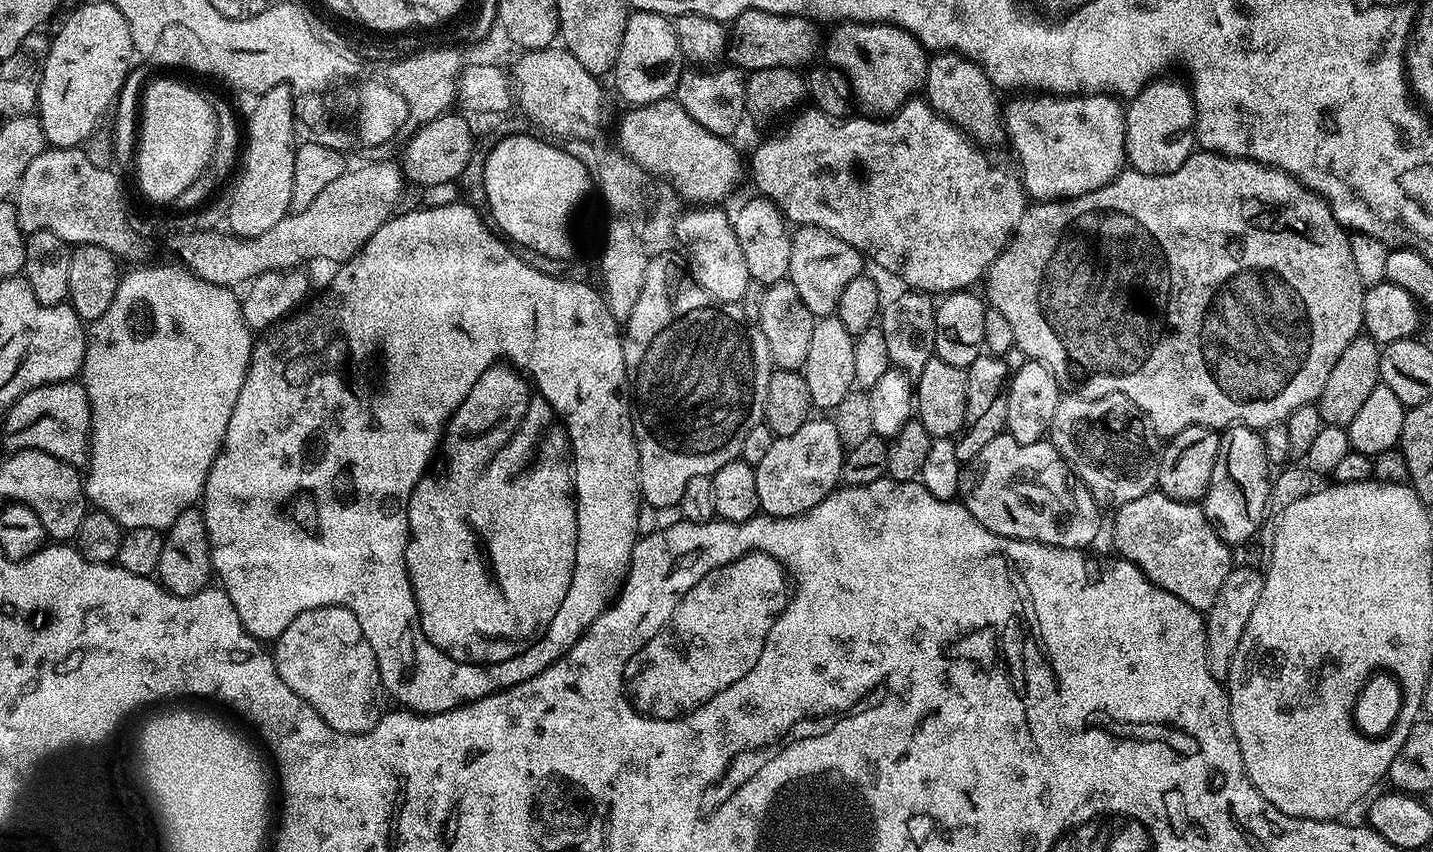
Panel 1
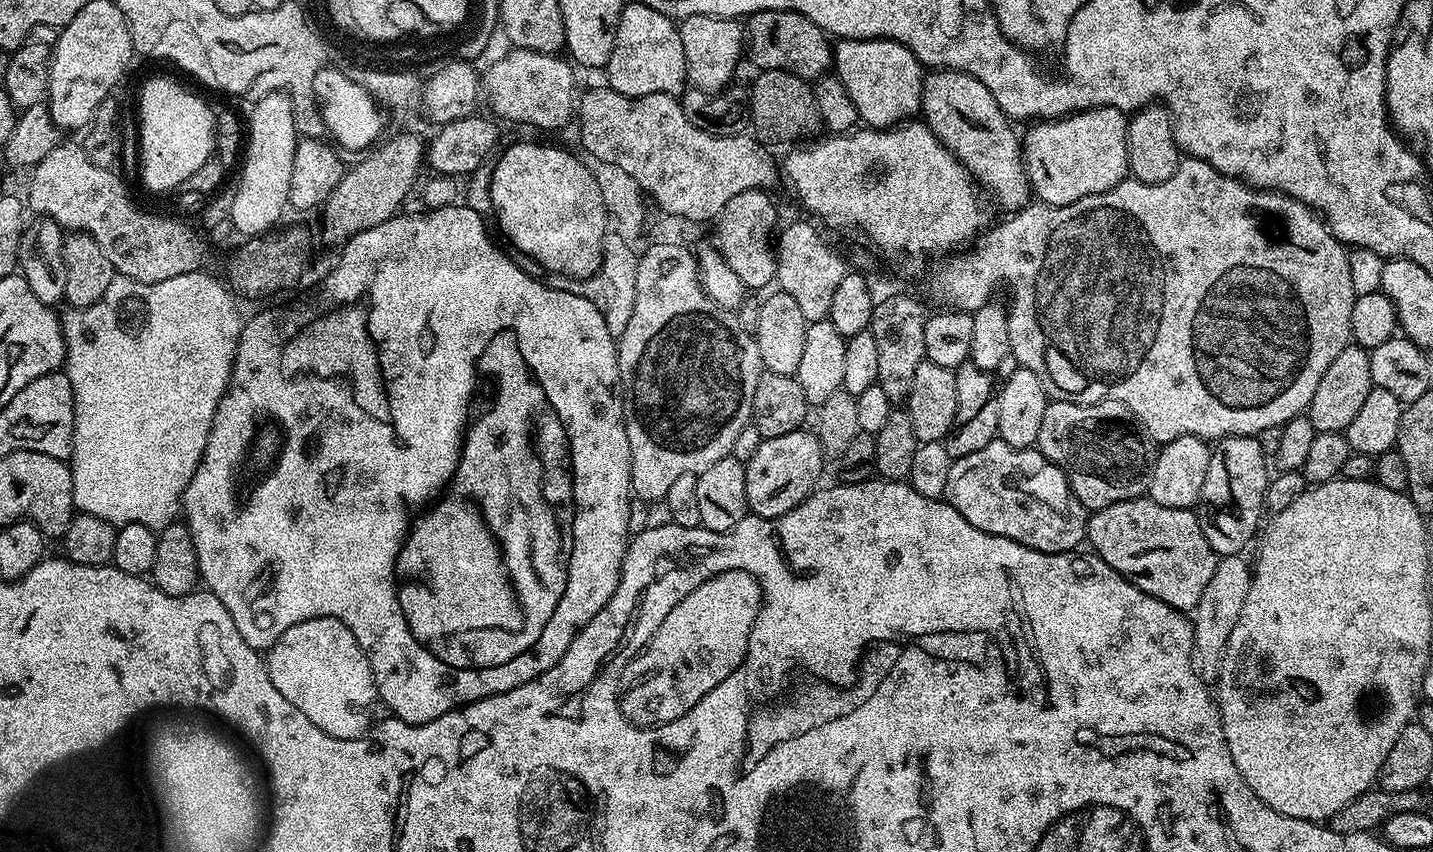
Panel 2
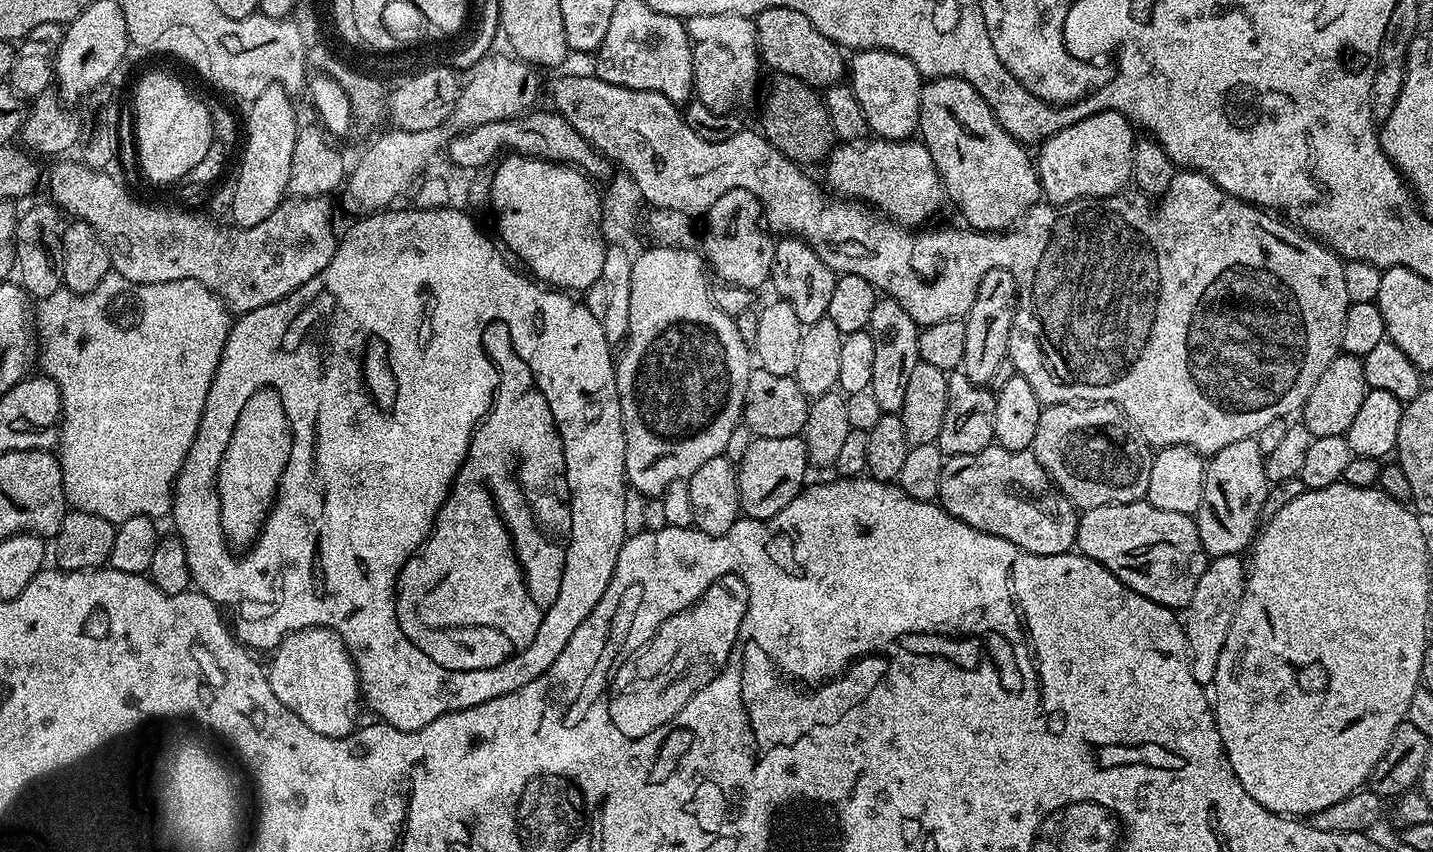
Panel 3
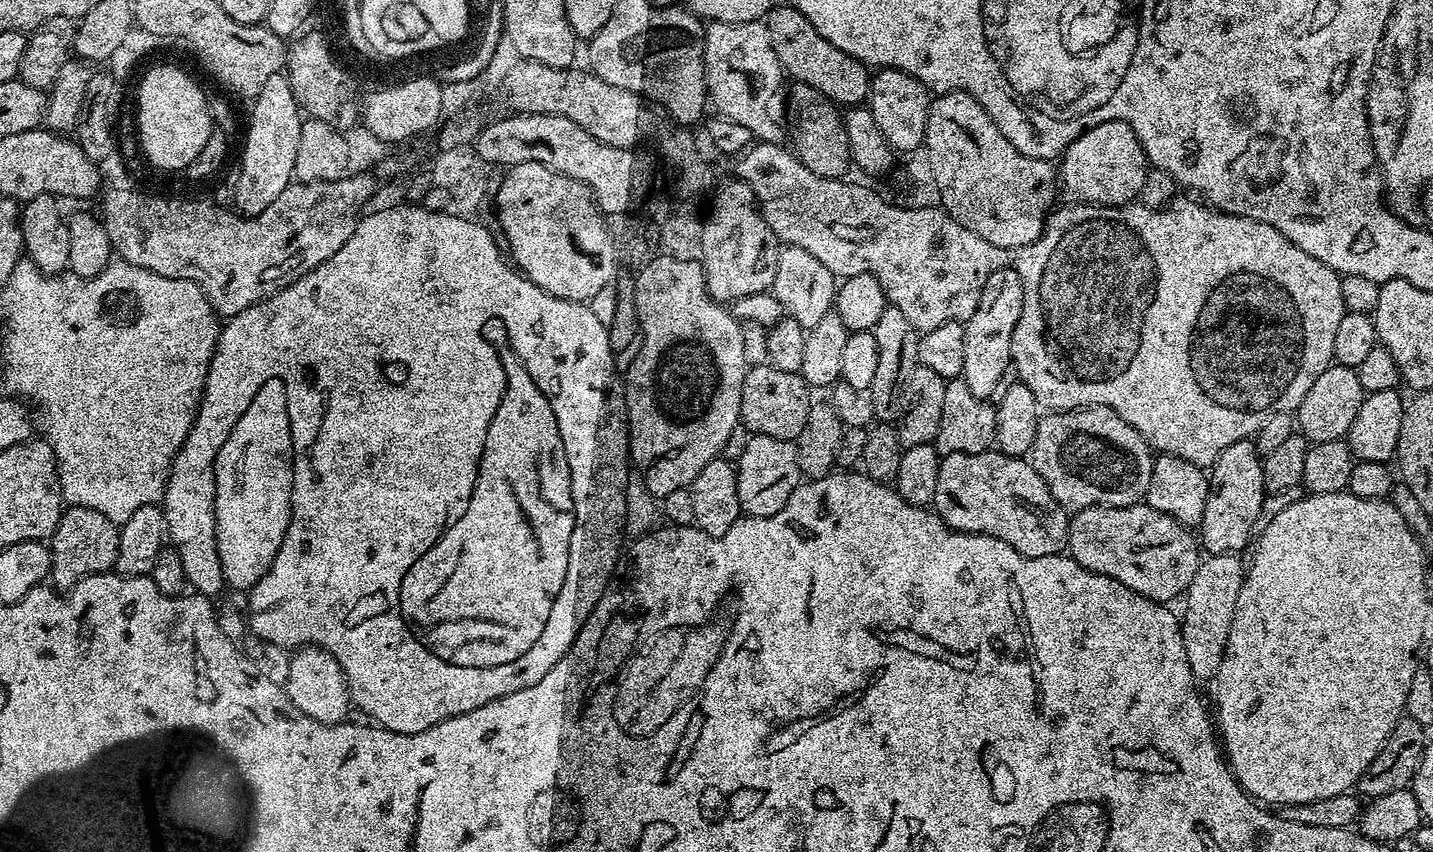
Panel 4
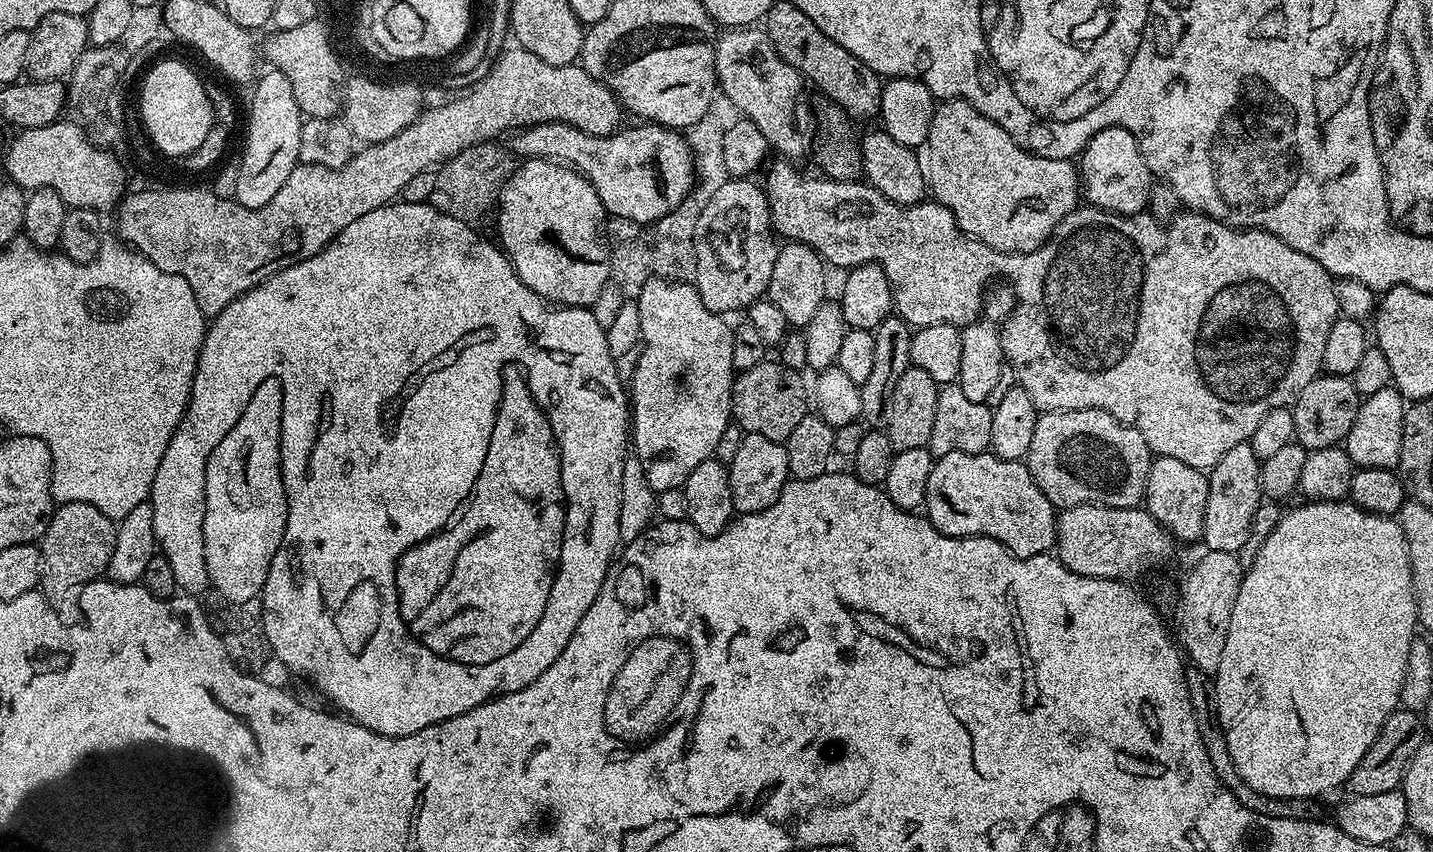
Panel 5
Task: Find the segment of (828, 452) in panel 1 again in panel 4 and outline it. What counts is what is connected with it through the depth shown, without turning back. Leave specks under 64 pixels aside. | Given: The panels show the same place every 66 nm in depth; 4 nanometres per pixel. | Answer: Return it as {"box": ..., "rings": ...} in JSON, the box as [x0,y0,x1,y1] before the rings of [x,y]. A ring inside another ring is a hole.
{"box":[735,435,802,516],"rings":[[[749,435],[742,458],[735,461],[740,511],[746,516],[773,516],[786,506],[790,494],[802,483],[798,450],[791,440]]]}

